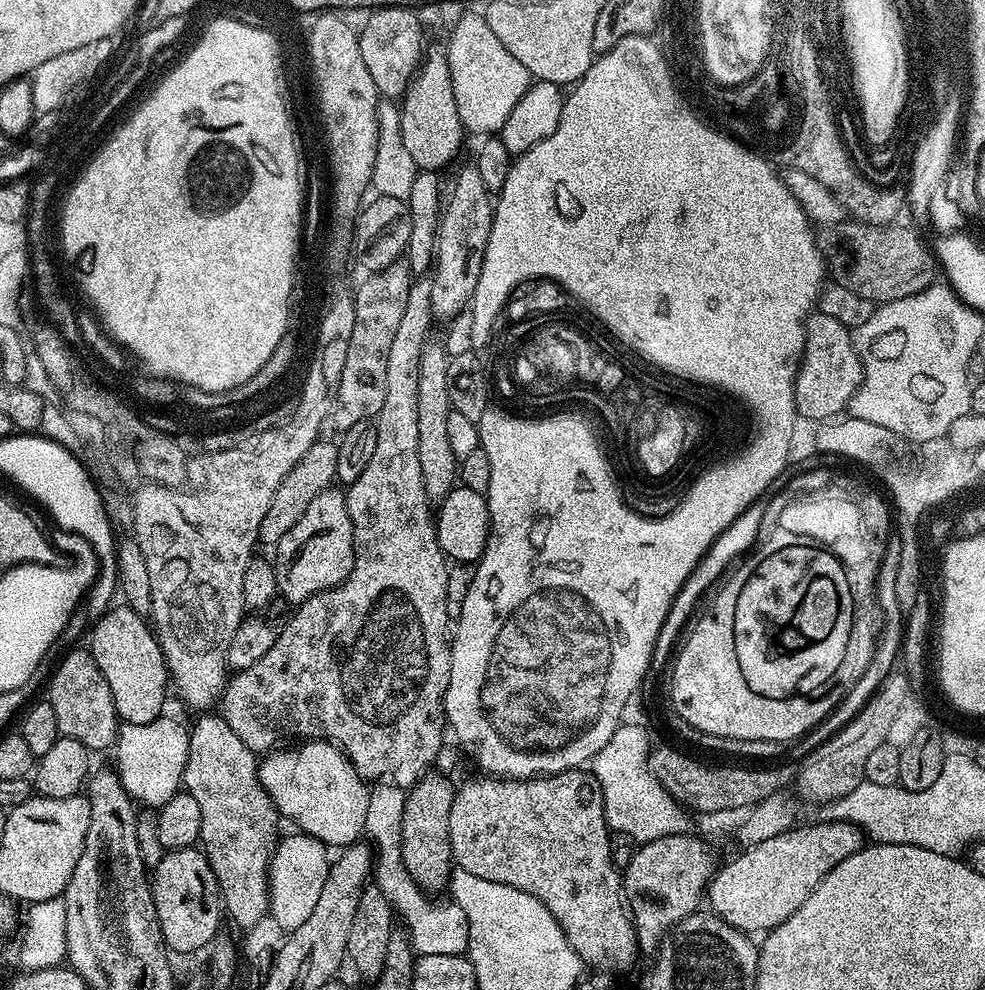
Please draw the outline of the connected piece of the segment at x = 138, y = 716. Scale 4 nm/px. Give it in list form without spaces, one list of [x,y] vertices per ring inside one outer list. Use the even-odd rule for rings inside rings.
[[[127,606],[109,607],[92,628],[90,651],[102,678],[110,686],[116,714],[125,724],[154,722],[164,711],[164,699],[170,696],[168,662],[156,641],[156,633],[145,617]]]

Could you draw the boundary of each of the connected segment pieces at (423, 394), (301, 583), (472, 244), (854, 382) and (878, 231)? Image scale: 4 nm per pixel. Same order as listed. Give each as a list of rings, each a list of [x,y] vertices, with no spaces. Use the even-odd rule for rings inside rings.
[[[429,339],[422,350],[422,358],[418,358],[418,466],[422,469],[422,490],[426,490],[426,498],[430,502],[444,500],[458,484],[458,461],[454,450],[450,450],[450,438],[447,437],[446,418],[452,413],[450,390],[446,390],[446,370],[448,369],[449,355],[445,345]]]
[[[336,486],[323,488],[318,494],[318,498],[314,498],[314,502],[310,502],[310,506],[306,506],[306,514],[302,514],[302,518],[298,518],[298,522],[294,522],[294,526],[290,526],[290,530],[286,530],[286,534],[282,534],[282,538],[274,545],[274,552],[276,552],[276,560],[274,559],[276,591],[281,597],[285,596],[292,606],[299,606],[319,592],[337,588],[352,573],[356,557],[354,554],[354,526],[350,522],[345,493]]]
[[[475,163],[468,165],[456,176],[452,193],[447,193],[440,214],[440,228],[436,232],[436,255],[434,271],[431,273],[432,315],[451,321],[472,303],[472,295],[482,274],[482,262],[486,254],[486,242],[490,238],[490,226],[494,211],[493,193],[486,190],[482,174],[478,174]]]
[[[816,310],[804,322],[804,355],[800,369],[796,371],[796,409],[806,419],[830,419],[839,417],[864,380],[864,367],[852,341],[852,333],[838,318]]]
[[[900,222],[827,225],[819,233],[817,244],[824,254],[825,267],[831,279],[846,286],[846,290],[854,290],[854,294],[862,294],[862,298],[876,306],[918,294],[938,280],[938,261],[929,245],[927,248],[914,229],[903,228]]]

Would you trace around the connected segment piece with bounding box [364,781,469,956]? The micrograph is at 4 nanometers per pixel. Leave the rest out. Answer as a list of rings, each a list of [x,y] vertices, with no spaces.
[[[387,781],[375,783],[367,798],[366,826],[367,837],[374,840],[374,884],[382,891],[386,900],[406,922],[412,949],[417,955],[430,954],[458,956],[463,955],[469,944],[468,918],[462,908],[455,904],[437,906],[420,887],[404,864],[401,854],[402,816],[405,814],[405,789]]]

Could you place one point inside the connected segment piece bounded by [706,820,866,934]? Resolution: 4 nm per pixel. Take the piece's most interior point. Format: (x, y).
(756, 892)

